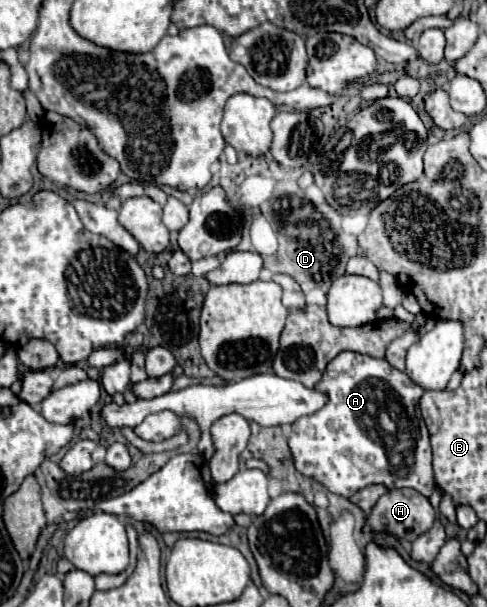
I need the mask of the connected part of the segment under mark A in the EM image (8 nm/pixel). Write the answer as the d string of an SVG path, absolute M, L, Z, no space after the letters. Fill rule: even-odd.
M343 351L337 355L337 359L333 359L327 365L323 381L315 389L325 391L329 395L329 403L317 413L299 419L291 427L291 435L289 435L289 447L299 473L303 473L305 477L313 477L321 485L325 485L331 493L343 497L351 497L353 493L357 493L359 489L371 483L383 483L389 489L411 487L425 497L431 495L435 487L433 467L431 467L431 445L429 445L429 433L423 429L423 421L419 419L419 399L423 395L423 389L417 383L413 383L403 371L391 367L385 359ZM381 413L389 415L389 419L395 423L397 427L395 433L385 433L381 429L379 425ZM367 459L371 461L369 467L365 463Z

